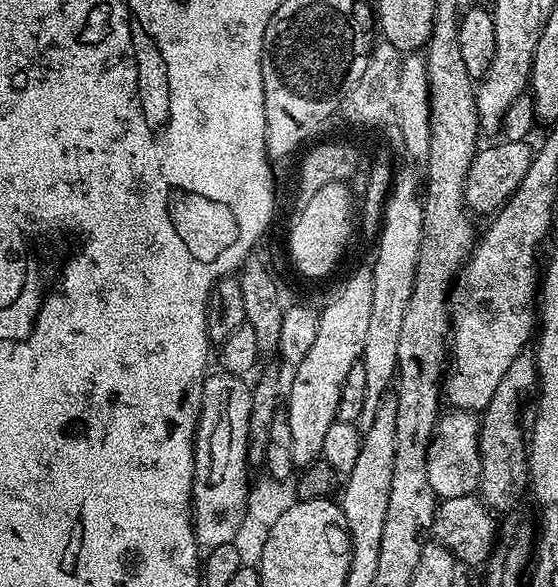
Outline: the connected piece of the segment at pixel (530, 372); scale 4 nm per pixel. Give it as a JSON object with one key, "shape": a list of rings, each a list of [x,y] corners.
{"shape":[[[523,350],[508,366],[504,378],[492,394],[492,402],[482,409],[478,426],[478,449],[480,450],[480,482],[478,492],[487,508],[495,513],[506,512],[522,495],[528,492],[528,432],[522,428],[522,411],[526,399],[539,391],[538,362],[535,353]]]}

